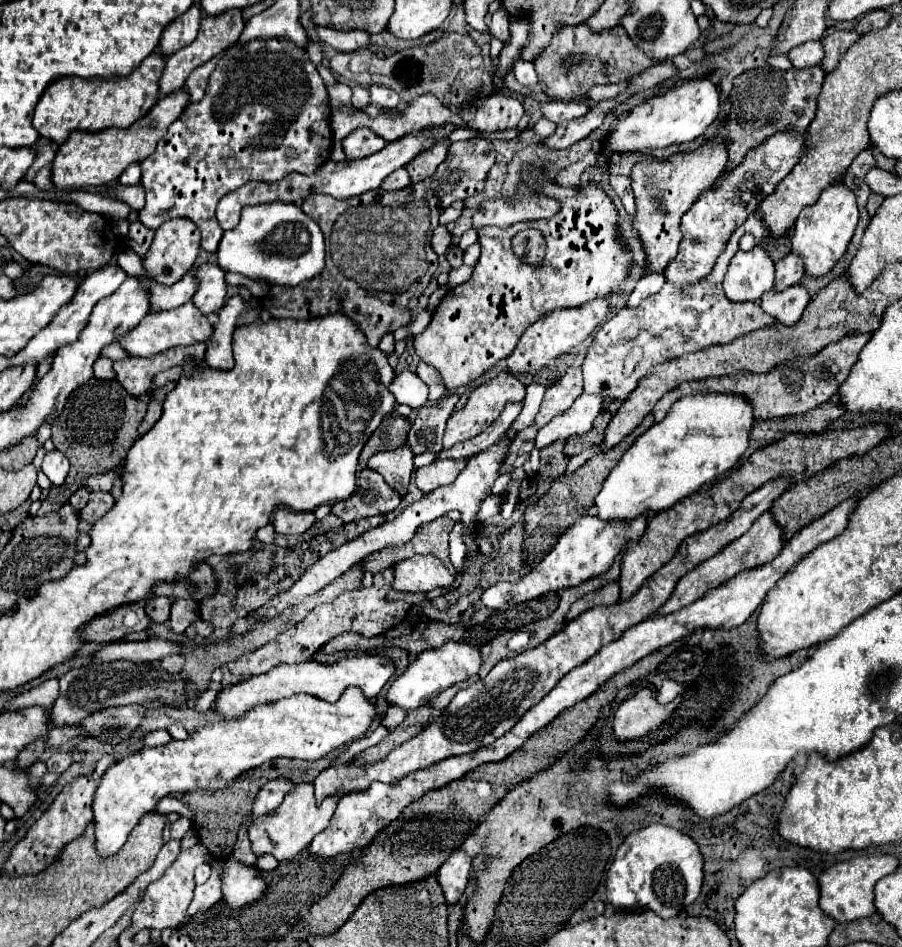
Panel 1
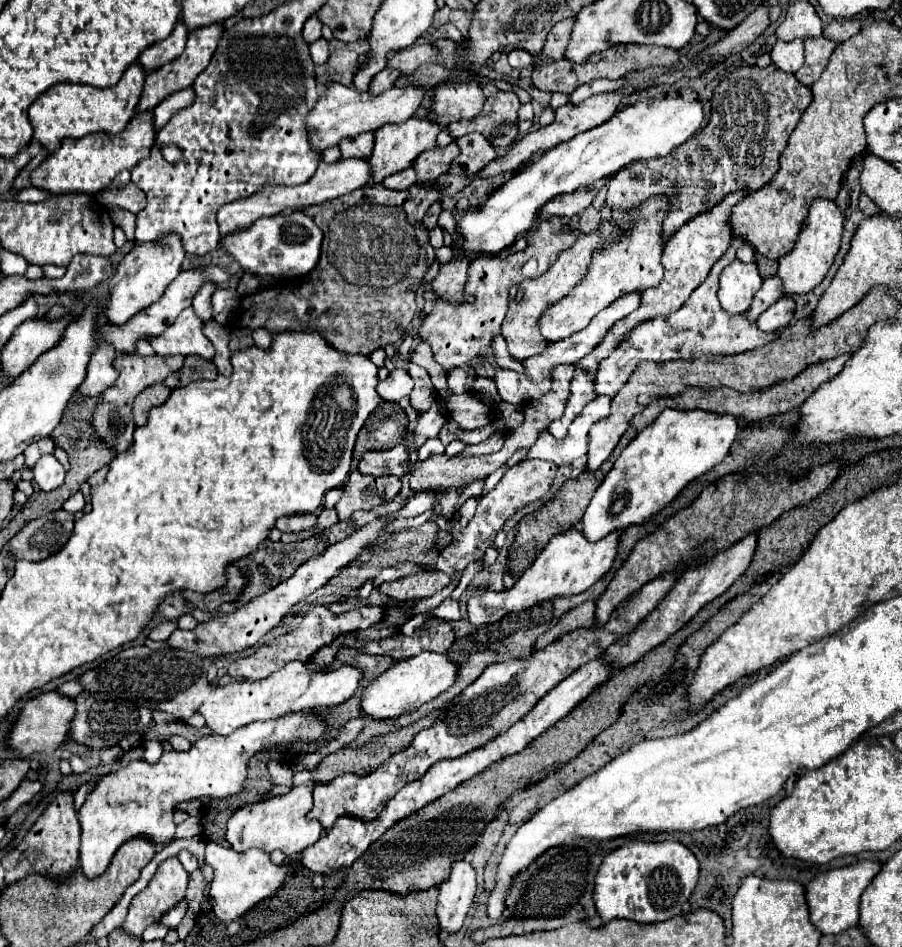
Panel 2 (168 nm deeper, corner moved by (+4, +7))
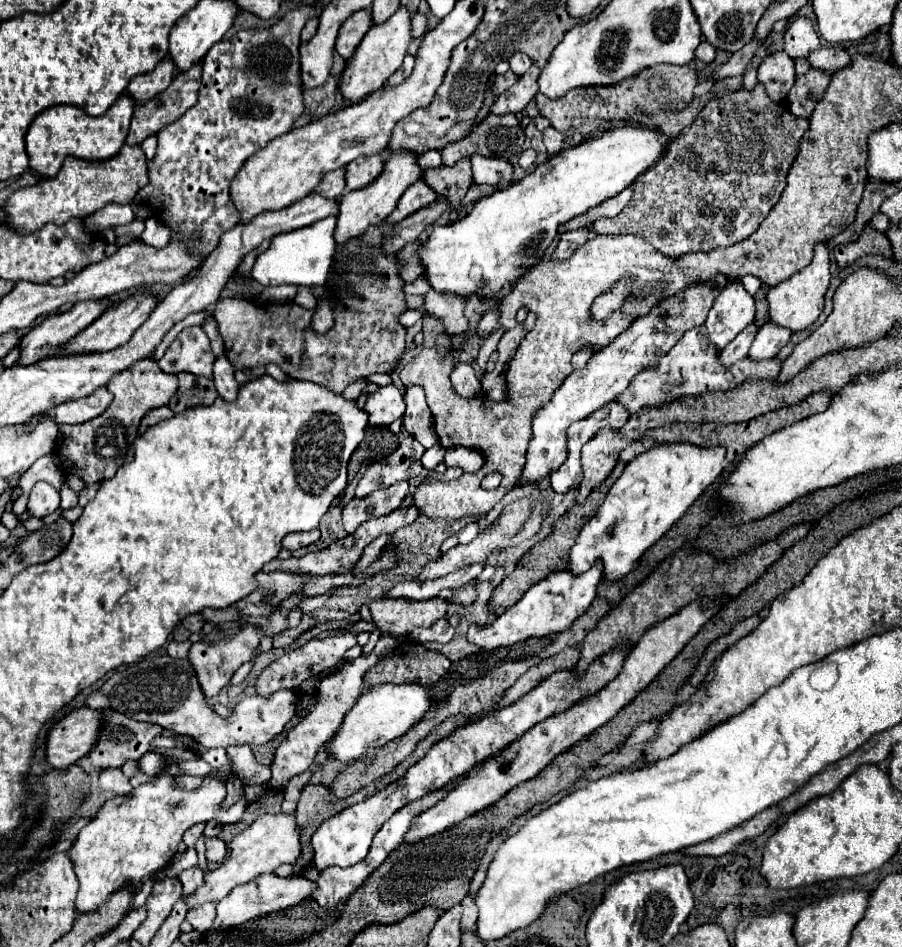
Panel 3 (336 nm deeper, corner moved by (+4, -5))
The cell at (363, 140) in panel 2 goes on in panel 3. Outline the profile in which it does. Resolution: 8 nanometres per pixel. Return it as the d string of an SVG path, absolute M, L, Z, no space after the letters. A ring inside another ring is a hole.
M384 152L382 156L360 156L360 160L354 160L352 164L346 166L346 184L348 190L360 190L366 188L368 184L372 184L384 170L384 162L388 158L388 152Z

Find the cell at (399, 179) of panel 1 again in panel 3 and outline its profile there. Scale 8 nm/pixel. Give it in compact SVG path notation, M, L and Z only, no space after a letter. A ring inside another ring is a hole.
M420 178L416 184L412 184L412 188L408 188L404 192L404 196L400 198L400 204L396 206L396 212L392 212L392 216L388 216L388 224L396 224L400 220L404 220L406 216L414 214L420 208L430 206L434 200L438 198L438 194Z

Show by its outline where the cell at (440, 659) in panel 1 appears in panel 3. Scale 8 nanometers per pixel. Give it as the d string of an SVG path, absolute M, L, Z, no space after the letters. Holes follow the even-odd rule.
M418 682L408 684L380 684L368 688L356 702L356 706L344 716L338 732L326 744L328 756L338 762L354 762L366 758L370 750L386 746L390 740L404 736L412 724L416 724L426 710L430 708L430 694L428 688L420 686Z

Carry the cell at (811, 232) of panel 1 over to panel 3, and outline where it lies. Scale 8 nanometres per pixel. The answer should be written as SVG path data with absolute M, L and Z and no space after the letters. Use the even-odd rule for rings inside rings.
M816 244L810 266L802 268L798 274L784 280L782 284L768 288L766 300L768 300L768 310L770 310L770 322L774 322L776 326L782 326L782 328L788 328L792 332L802 332L802 330L810 328L824 310L824 294L828 290L828 284L830 284L828 248L826 248L826 244Z

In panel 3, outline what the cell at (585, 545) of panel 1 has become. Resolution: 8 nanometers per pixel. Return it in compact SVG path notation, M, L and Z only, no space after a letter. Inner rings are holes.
M594 564L588 572L580 576L572 576L570 572L554 572L544 582L532 586L522 600L518 600L516 606L508 608L502 616L498 616L492 626L470 626L468 640L472 644L478 644L480 648L492 652L496 648L508 648L514 644L520 644L532 636L542 638L550 634L560 634L572 626L572 622L582 616L592 600L596 598L596 586L602 580L602 568L600 564Z

